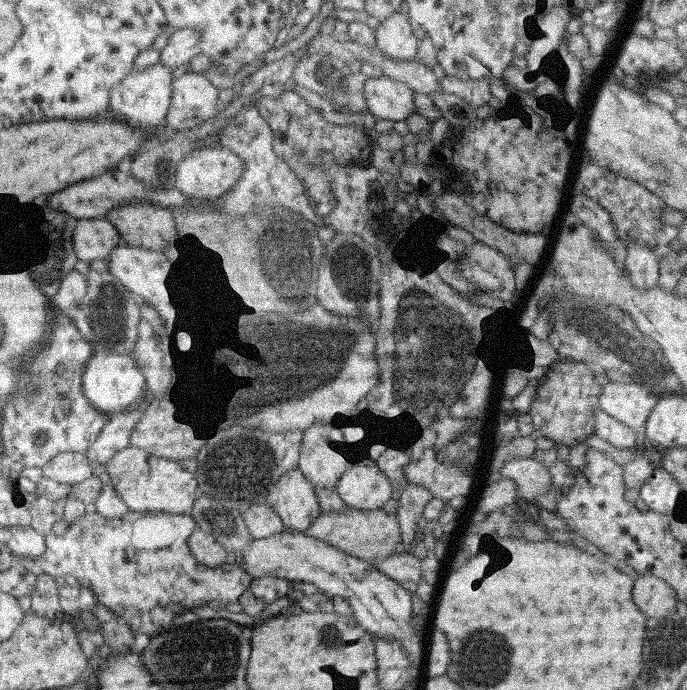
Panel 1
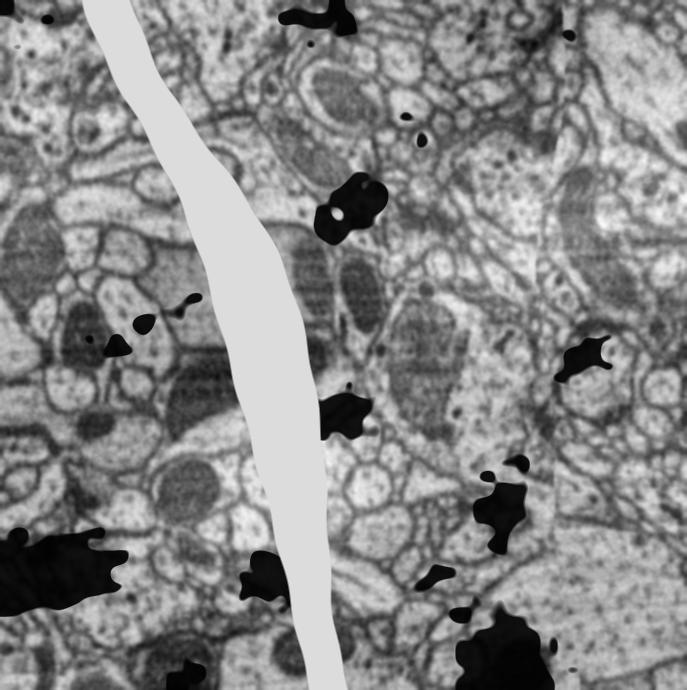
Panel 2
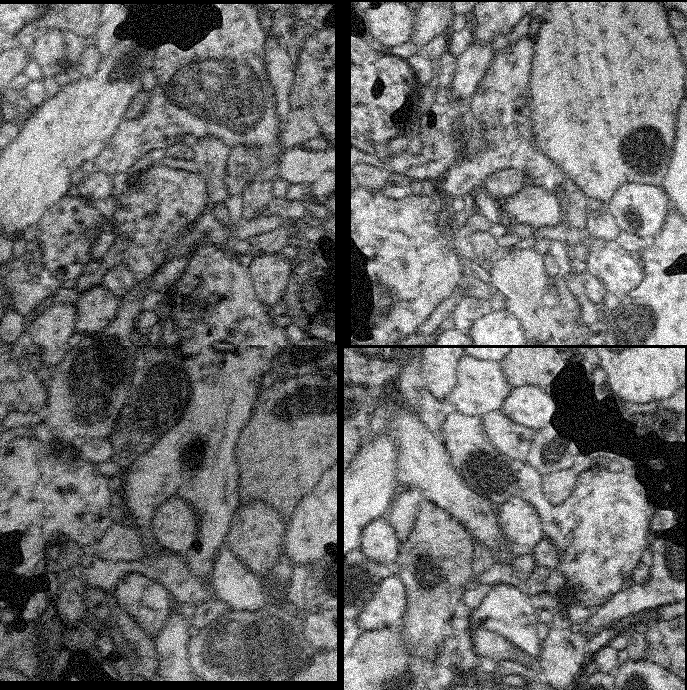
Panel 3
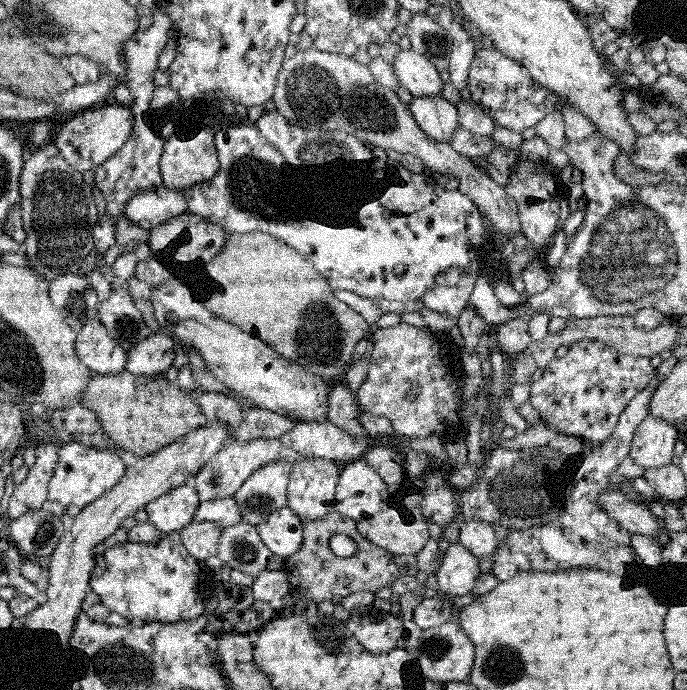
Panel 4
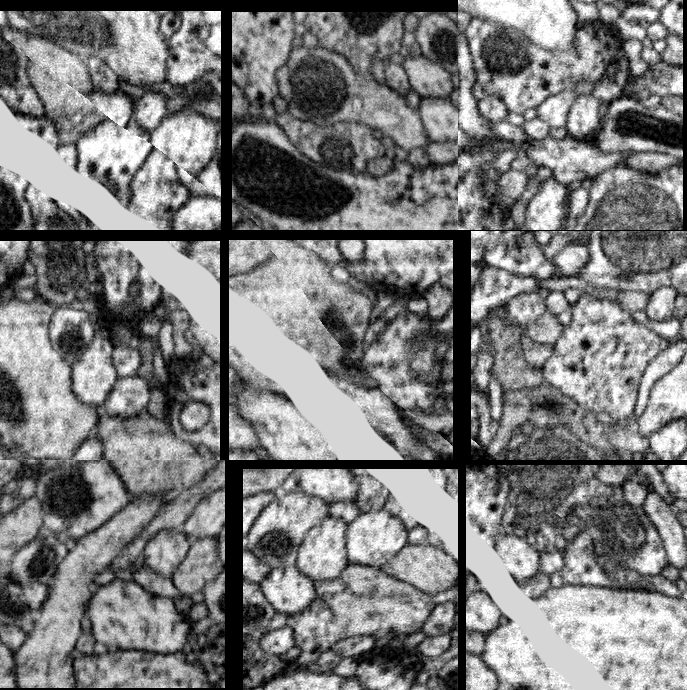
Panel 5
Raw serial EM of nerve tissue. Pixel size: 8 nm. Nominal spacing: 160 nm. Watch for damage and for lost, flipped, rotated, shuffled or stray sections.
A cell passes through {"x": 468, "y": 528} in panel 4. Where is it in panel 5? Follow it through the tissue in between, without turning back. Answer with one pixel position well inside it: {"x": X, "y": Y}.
{"x": 515, "y": 556}

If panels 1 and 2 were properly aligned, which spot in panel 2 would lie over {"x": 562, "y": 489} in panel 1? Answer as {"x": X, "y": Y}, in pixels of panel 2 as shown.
{"x": 592, "y": 460}

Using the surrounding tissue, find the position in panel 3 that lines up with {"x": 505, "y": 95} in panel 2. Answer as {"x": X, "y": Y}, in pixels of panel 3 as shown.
{"x": 69, "y": 245}

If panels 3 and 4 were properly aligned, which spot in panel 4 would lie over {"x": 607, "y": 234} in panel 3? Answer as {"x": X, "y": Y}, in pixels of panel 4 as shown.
{"x": 418, "y": 619}

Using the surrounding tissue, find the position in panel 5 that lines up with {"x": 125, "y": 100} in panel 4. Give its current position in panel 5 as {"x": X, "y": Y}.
{"x": 122, "y": 78}

